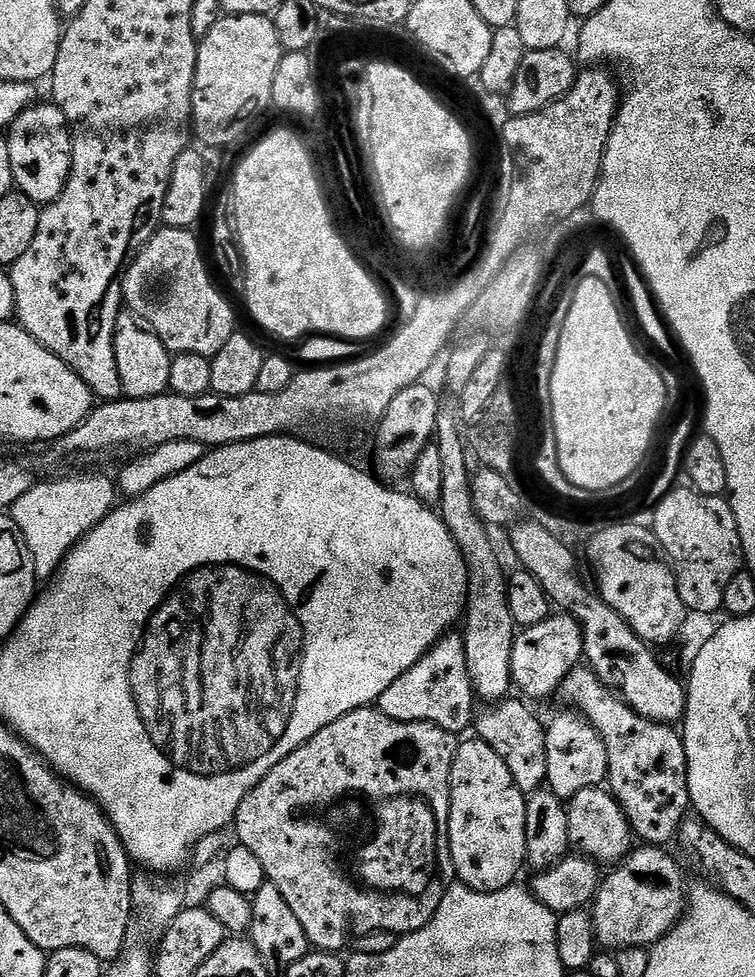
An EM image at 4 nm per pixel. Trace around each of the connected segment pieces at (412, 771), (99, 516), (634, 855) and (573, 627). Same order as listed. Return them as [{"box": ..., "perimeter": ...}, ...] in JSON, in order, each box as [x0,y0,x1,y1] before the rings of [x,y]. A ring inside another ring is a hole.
[{"box":[235,706,458,954],"perimeter":[[[376,706],[359,708],[318,730],[314,738],[282,758],[282,762],[270,769],[262,782],[258,782],[258,786],[246,794],[242,806],[238,806],[236,811],[235,839],[246,846],[246,850],[251,850],[258,862],[262,862],[267,883],[278,886],[282,898],[286,898],[290,910],[294,910],[294,915],[298,917],[302,930],[306,930],[306,938],[313,949],[340,954],[348,943],[349,947],[353,941],[366,934],[417,932],[426,926],[426,922],[430,922],[430,918],[434,918],[446,890],[454,883],[452,855],[448,845],[448,790],[452,783],[452,763],[457,747],[458,740],[453,733],[426,720],[402,722],[382,714]]]},{"box":[12,476,117,581],"perimeter":[[[68,476],[65,480],[48,480],[45,484],[37,482],[12,504],[12,521],[22,530],[22,538],[26,538],[34,570],[41,581],[51,581],[74,545],[117,507],[116,494],[117,485],[104,476]]]},{"box":[590,846,686,950],"perimeter":[[[640,846],[603,877],[590,905],[592,929],[604,950],[643,948],[659,942],[679,922],[686,907],[684,876],[670,853],[660,846]]]},{"box":[512,614,582,700],"perimeter":[[[552,614],[547,620],[517,631],[512,644],[512,682],[525,692],[527,699],[544,700],[561,691],[565,677],[582,660],[582,629],[579,622],[567,614]]]}]

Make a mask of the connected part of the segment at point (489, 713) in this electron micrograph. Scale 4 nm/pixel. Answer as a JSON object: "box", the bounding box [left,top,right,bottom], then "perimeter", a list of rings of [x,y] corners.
{"box":[474,699,546,794],"perimeter":[[[512,699],[485,703],[474,716],[475,735],[485,740],[494,754],[506,762],[506,770],[510,770],[516,785],[525,794],[531,794],[541,791],[546,784],[546,724],[531,712],[525,701]]]}

